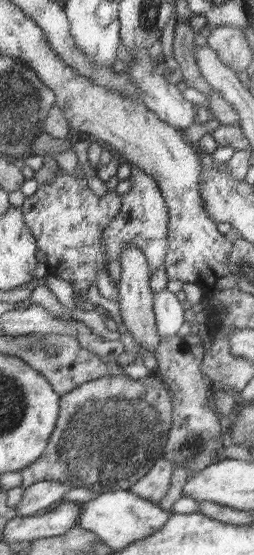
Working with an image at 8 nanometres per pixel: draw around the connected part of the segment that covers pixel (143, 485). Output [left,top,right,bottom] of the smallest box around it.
[130,455,174,504]

